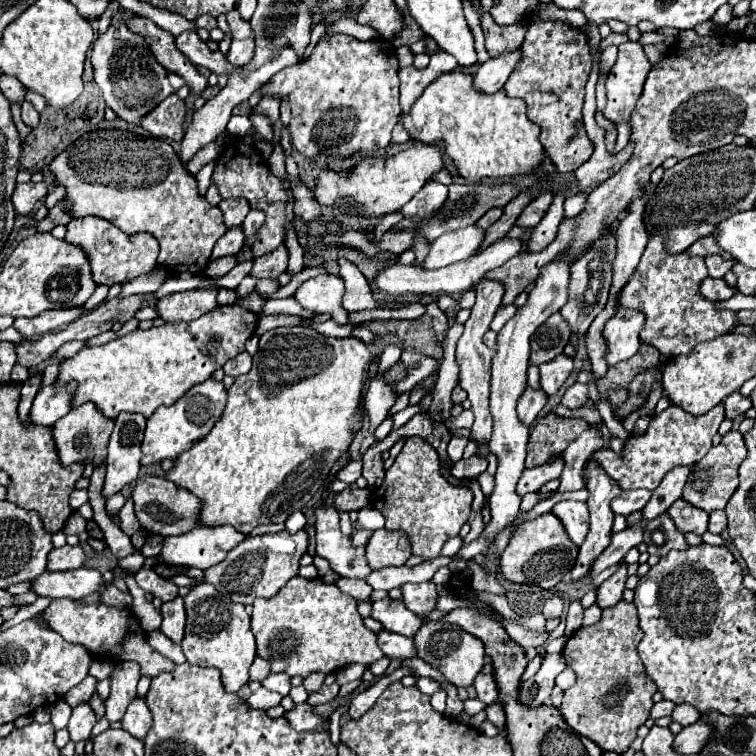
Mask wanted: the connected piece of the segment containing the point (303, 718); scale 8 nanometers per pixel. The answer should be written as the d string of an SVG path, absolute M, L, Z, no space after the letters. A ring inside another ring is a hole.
M296 704L294 710L286 712L286 718L290 720L292 728L302 732L302 730L320 730L322 728L322 720L320 716L312 714L312 706L310 704Z

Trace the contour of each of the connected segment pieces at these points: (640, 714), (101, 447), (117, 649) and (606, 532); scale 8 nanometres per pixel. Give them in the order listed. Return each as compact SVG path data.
M620 600L616 606L610 606L602 612L600 622L586 626L586 628L578 628L568 638L564 652L562 652L566 658L566 666L570 666L576 672L576 684L564 692L564 700L560 706L562 716L566 718L572 730L590 738L602 750L612 750L616 754L624 754L628 750L628 746L636 738L638 726L642 726L648 720L650 710L654 706L652 696L656 692L656 684L652 682L652 678L648 678L648 674L644 674L644 666L636 652L636 646L642 636L644 634L638 624L636 606Z
M90 402L72 408L54 426L54 440L62 464L70 466L74 462L84 462L84 464L92 462L96 466L100 460L106 458L106 444L112 434L112 428L114 428L114 420L104 418L104 414L100 414L100 410L96 410L96 406L92 406Z
M60 598L52 600L52 604L44 610L44 616L50 628L56 630L62 638L86 646L96 656L114 660L134 660L142 666L142 674L146 676L156 676L158 672L168 672L174 668L174 664L168 658L160 656L146 644L144 631L130 610L118 610L104 604L78 604L70 598Z
M592 454L586 460L586 488L590 492L586 504L590 510L590 530L588 536L584 540L584 544L580 546L580 554L578 560L572 568L572 580L580 580L592 566L592 562L604 552L604 548L610 544L610 536L612 536L612 524L614 524L614 512L610 508L610 502L622 494L618 482L614 478L608 478L608 474L604 474L604 470L600 470L600 466L596 466L596 462L592 462Z

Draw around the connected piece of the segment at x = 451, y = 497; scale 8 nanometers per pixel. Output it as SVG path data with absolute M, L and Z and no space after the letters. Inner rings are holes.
M420 436L406 440L392 468L386 470L382 486L372 490L372 506L386 518L386 528L404 530L412 554L424 560L438 558L446 540L460 532L462 524L470 518L470 504L472 490L456 488L442 476L438 452Z

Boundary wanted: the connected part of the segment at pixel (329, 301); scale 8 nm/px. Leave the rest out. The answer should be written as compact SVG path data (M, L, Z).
M318 274L306 280L294 294L300 306L314 314L328 314L334 322L346 324L348 312L342 308L344 280L334 274Z

